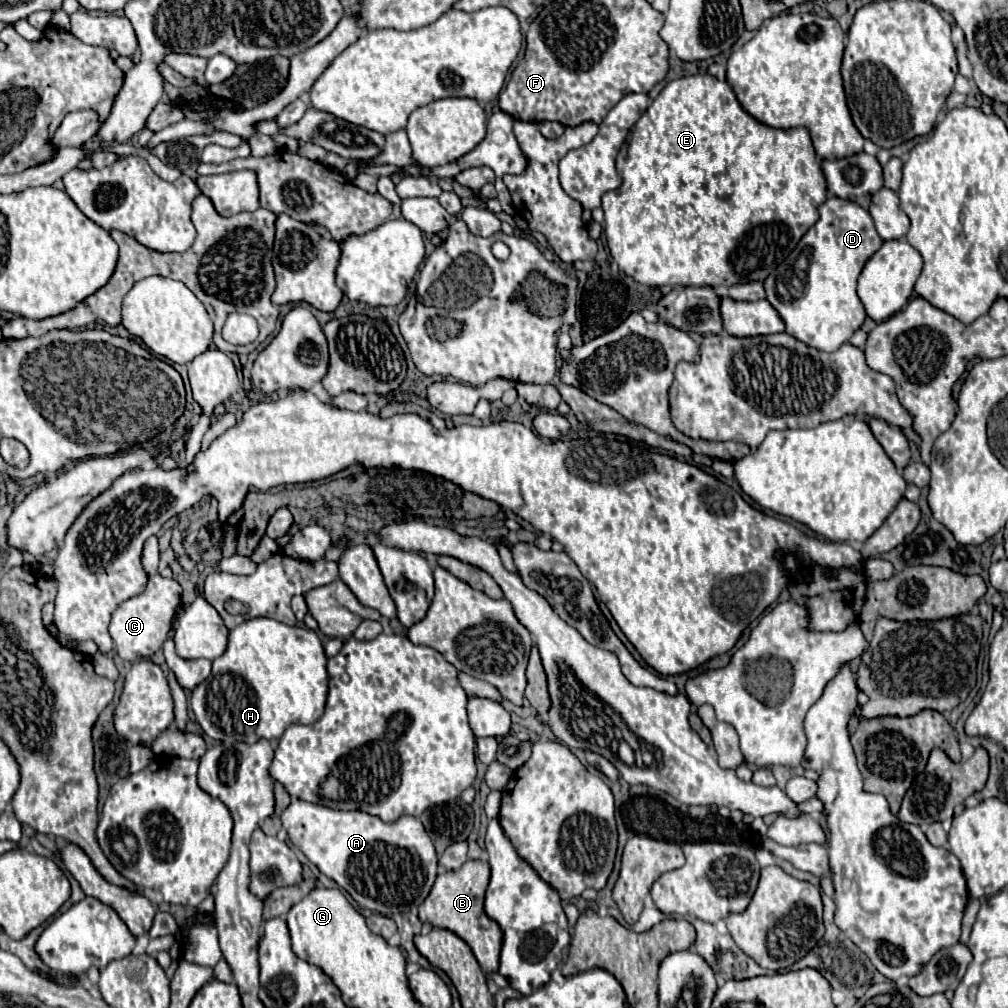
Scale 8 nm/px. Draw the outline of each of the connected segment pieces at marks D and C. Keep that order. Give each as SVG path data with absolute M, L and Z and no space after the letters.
M832 196L818 208L818 212L820 220L804 234L804 238L796 244L792 254L776 268L776 272L764 280L764 288L766 288L766 300L776 308L790 336L794 336L796 340L804 342L810 348L822 352L834 352L844 342L850 340L850 336L862 326L866 318L864 306L856 296L856 280L858 274L862 272L864 262L882 246L882 238L876 234L872 216L856 202Z
M154 574L148 578L148 586L142 594L118 606L118 610L112 614L110 636L122 660L134 662L138 658L150 658L162 648L166 634L170 630L170 622L176 612L176 606L180 604L180 596L182 596L182 588L174 578L162 578L160 574Z

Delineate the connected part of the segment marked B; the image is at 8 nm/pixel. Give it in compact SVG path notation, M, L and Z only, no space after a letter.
M468 860L460 870L438 874L430 896L420 904L420 920L434 928L444 928L460 936L474 952L482 972L492 974L498 970L502 930L484 914L484 892L490 882L490 866L480 860Z

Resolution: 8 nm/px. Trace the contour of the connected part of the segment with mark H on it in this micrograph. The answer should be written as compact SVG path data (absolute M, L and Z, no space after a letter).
M252 618L252 620L246 620L242 622L240 626L236 626L234 630L230 630L230 636L228 636L228 648L222 656L218 656L216 660L212 660L212 674L202 682L198 684L194 690L192 690L192 700L190 700L190 706L196 714L196 722L200 724L200 728L214 740L224 740L224 738L230 738L230 742L248 742L248 744L254 744L262 738L266 740L272 740L272 738L280 738L282 732L290 726L290 724L312 724L320 718L320 714L324 712L324 704L326 704L326 694L328 694L328 674L326 674L326 654L324 654L324 648L322 648L322 642L320 638L316 636L316 632L308 630L308 628L298 628L298 626L286 626L278 620L272 620L272 618Z

